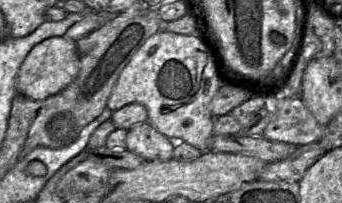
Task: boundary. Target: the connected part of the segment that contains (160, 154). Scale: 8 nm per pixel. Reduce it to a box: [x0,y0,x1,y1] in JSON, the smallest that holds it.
[126,121,173,161]

